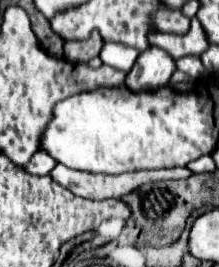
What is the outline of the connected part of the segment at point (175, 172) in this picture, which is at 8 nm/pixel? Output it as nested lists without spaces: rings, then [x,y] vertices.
[[[58,164],[50,176],[58,184],[70,188],[70,192],[74,192],[76,196],[92,198],[92,200],[106,200],[106,198],[122,198],[146,182],[188,178],[192,176],[192,170],[190,168],[162,168],[162,170],[128,172],[120,176],[104,176],[104,174],[76,172],[72,168],[64,168],[62,164]]]

